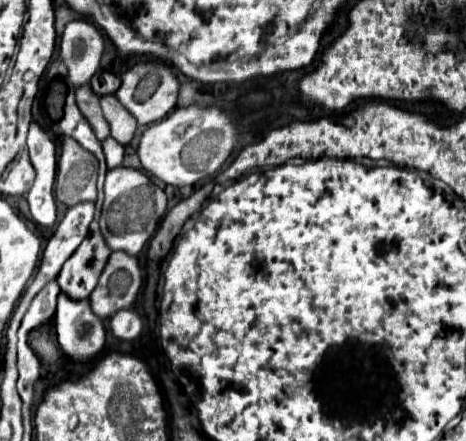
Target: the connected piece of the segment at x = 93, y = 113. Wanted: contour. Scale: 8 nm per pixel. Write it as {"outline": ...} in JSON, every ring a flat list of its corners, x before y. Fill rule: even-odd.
{"outline":[[90,84,80,86,76,90,76,104,82,110,82,114,88,118,88,122,92,124,98,140,106,140,110,136,110,126,106,124,106,118,102,116,102,108,100,108,100,96,92,90]]}

